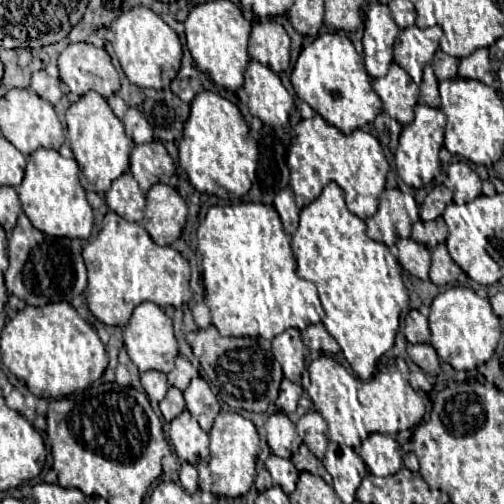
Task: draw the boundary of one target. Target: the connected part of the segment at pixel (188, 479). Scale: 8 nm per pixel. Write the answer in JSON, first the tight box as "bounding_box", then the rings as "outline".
{"bounding_box":[179,462,199,494],"outline":[[[181,462],[181,468],[179,468],[179,482],[181,482],[181,486],[185,488],[187,494],[197,492],[197,488],[199,488],[199,484],[197,484],[197,468],[191,466],[189,462]]]}

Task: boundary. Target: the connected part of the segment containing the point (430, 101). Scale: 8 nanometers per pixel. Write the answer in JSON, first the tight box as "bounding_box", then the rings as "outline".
{"bounding_box":[421,64,441,108],"outline":[[[431,64],[423,66],[423,82],[421,82],[421,100],[431,106],[431,108],[439,108],[441,100],[439,100],[439,90],[437,90],[437,80],[433,74]]]}

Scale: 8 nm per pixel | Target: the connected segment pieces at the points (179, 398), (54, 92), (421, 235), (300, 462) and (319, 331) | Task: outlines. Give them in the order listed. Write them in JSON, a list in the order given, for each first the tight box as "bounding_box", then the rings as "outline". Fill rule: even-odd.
[{"bounding_box":[161,388,185,422],"outline":[[[169,388],[167,396],[161,400],[161,414],[165,422],[171,422],[177,414],[181,414],[181,410],[185,410],[183,392],[179,388]]]},{"bounding_box":[31,70,63,104],"outline":[[[45,70],[33,74],[31,88],[33,88],[41,98],[45,98],[45,100],[51,102],[51,104],[57,104],[57,102],[61,100],[61,96],[63,96],[63,92],[61,92],[61,80],[49,76]]]},{"bounding_box":[411,218,447,250],"outline":[[[437,218],[437,220],[430,222],[418,221],[413,225],[411,236],[416,242],[425,244],[425,246],[429,246],[429,250],[433,250],[437,244],[447,240],[445,220]],[[417,224],[419,225],[417,226]]]},{"bounding_box":[291,444,333,484],"outline":[[[305,444],[299,446],[299,450],[293,454],[291,460],[293,460],[293,464],[295,464],[295,468],[297,468],[299,472],[311,472],[311,474],[321,476],[327,484],[333,483],[331,475],[325,470],[325,466],[323,466],[323,462],[317,460],[317,458],[313,456],[313,452],[311,452]]]},{"bounding_box":[301,323,341,354],"outline":[[[323,323],[309,325],[301,331],[304,344],[312,351],[323,352],[323,354],[337,354],[341,348],[335,342],[335,338],[327,332]]]}]

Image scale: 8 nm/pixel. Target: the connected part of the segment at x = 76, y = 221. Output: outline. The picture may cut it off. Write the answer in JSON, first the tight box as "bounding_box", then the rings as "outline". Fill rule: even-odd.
{"bounding_box":[17,148,93,238],"outline":[[[37,148],[33,154],[29,154],[25,178],[17,188],[17,194],[27,218],[43,234],[67,238],[87,238],[91,234],[93,210],[79,182],[79,166],[75,158],[63,158],[57,150]]]}

